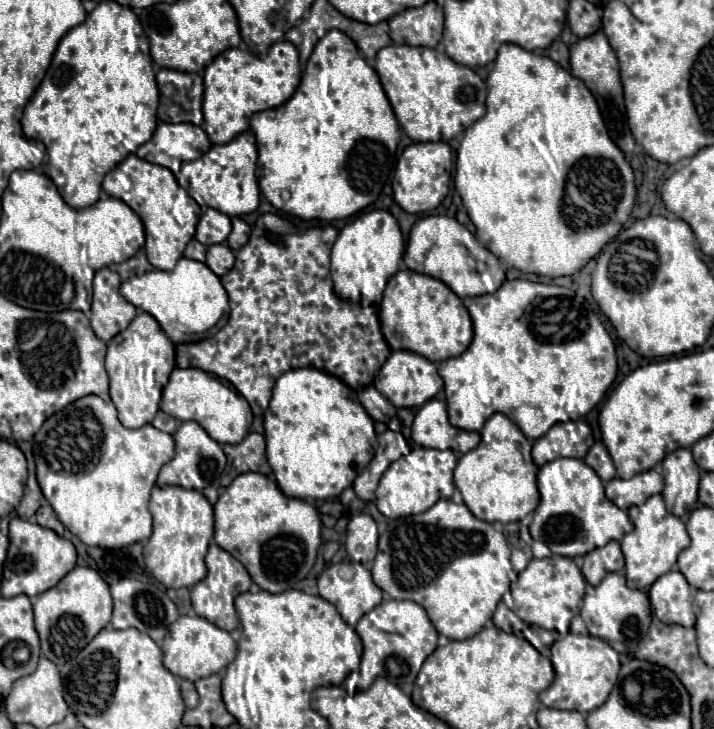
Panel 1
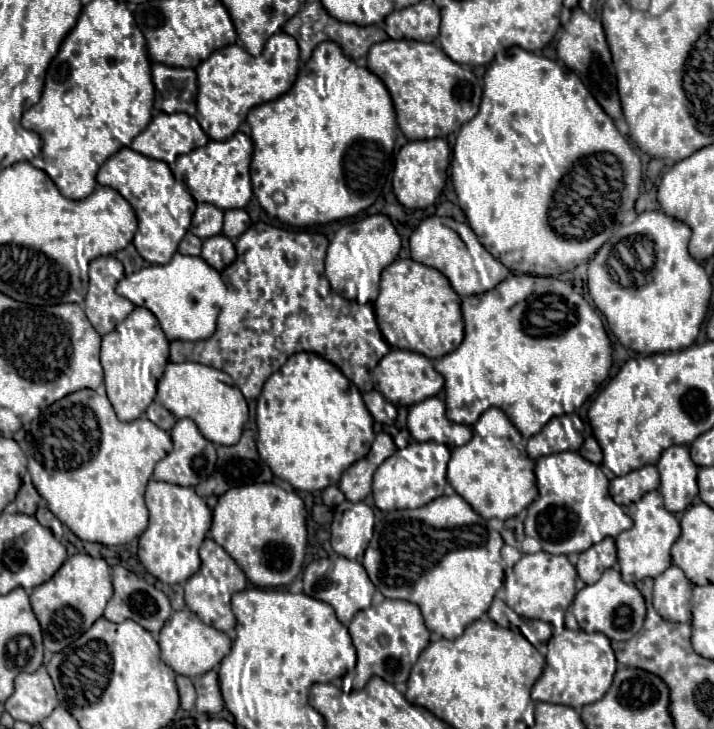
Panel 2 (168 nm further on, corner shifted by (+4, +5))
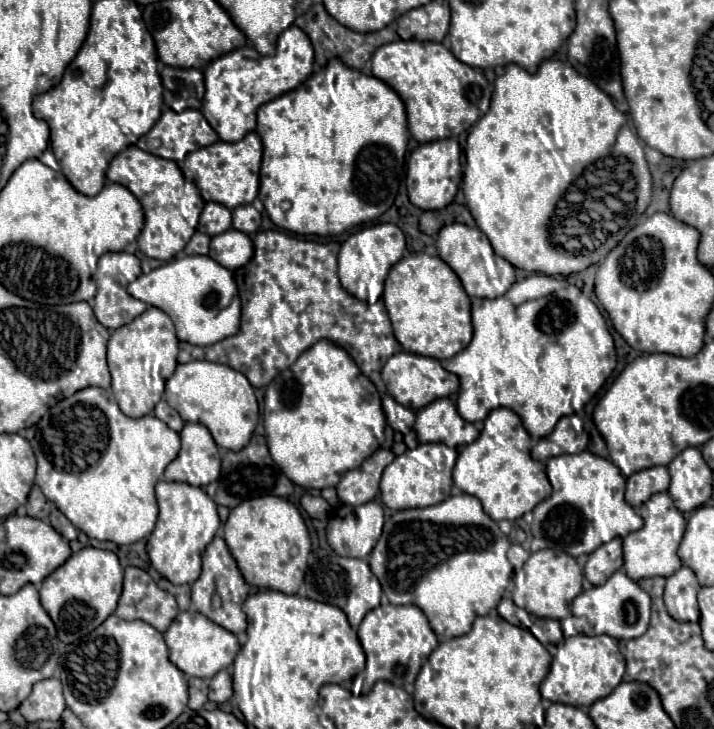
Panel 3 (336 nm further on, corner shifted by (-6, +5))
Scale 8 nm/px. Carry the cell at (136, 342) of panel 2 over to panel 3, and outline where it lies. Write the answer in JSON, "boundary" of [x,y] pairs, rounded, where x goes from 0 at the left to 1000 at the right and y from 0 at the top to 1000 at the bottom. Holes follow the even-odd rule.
{"boundary":[[[206,422],[183,444],[175,444],[155,455],[150,472],[150,499],[155,508],[155,535],[172,568],[181,573],[197,573],[214,565],[217,554],[228,546],[231,521],[245,510],[248,502],[245,447],[239,436],[223,422]]]}

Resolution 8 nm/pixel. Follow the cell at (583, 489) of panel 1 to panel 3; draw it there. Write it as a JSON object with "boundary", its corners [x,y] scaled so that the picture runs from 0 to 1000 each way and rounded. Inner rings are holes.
{"boundary":[[[828,620],[777,626],[766,631],[766,656],[775,678],[749,694],[744,719],[744,733],[763,741],[766,752],[808,765],[833,757],[845,743],[875,738],[901,722],[895,719],[898,708],[873,683],[875,656],[856,631]]]}

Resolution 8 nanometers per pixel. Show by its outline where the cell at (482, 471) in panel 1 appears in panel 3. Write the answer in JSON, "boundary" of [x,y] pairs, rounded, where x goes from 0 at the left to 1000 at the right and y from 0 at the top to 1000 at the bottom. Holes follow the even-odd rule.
{"boundary":[[[693,560],[679,573],[674,598],[662,609],[648,612],[648,617],[643,620],[637,642],[634,642],[634,661],[648,675],[671,683],[671,689],[676,691],[676,700],[693,716],[699,716],[699,713],[718,716],[718,713],[730,711],[735,702],[744,702],[758,686],[763,686],[772,678],[772,664],[766,658],[763,639],[758,634],[741,628],[741,615],[744,615],[744,601],[738,595],[738,590],[732,587],[727,571],[721,571],[721,565],[716,565],[713,560]]]}

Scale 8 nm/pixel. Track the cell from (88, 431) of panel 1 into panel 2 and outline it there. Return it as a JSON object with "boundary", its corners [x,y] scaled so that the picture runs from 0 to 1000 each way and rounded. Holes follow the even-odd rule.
{"boundary":[[[111,535],[57,565],[57,571],[43,579],[41,593],[46,598],[46,606],[38,628],[46,667],[66,689],[66,697],[105,735],[147,749],[178,746],[197,735],[197,730],[206,724],[206,697],[200,689],[203,667],[211,658],[217,636],[242,617],[239,598],[231,590],[225,590],[206,573],[167,579],[150,543],[139,543],[133,535]]]}

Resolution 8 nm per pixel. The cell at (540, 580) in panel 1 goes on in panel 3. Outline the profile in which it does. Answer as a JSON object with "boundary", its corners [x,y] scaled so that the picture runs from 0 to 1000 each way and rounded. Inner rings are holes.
{"boundary":[[[769,752],[752,754],[744,757],[741,768],[732,776],[732,798],[721,798],[718,826],[746,845],[789,850],[800,845],[800,823],[811,818],[814,798],[817,782],[803,763],[794,763],[791,757],[772,757]]]}

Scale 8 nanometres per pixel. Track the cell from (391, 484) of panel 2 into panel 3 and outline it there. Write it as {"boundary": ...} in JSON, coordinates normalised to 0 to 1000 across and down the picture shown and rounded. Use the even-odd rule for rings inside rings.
{"boundary":[[[587,608],[584,615],[556,626],[534,653],[531,675],[535,690],[548,700],[595,697],[620,689],[632,678],[632,645],[640,631],[640,617],[618,608]]]}

